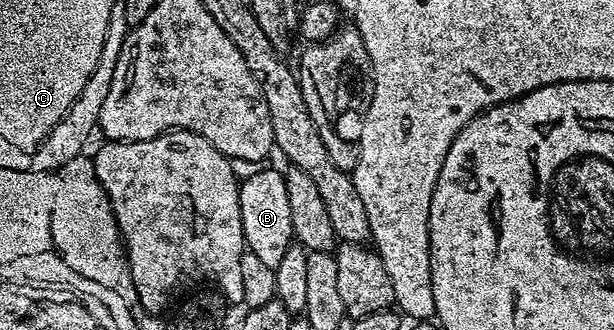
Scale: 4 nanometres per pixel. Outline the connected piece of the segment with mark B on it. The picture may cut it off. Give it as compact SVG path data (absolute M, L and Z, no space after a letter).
M264 169L250 179L240 182L240 211L242 212L242 232L247 253L259 256L270 268L276 268L293 244L290 224L290 200L286 196L286 180L278 169Z

